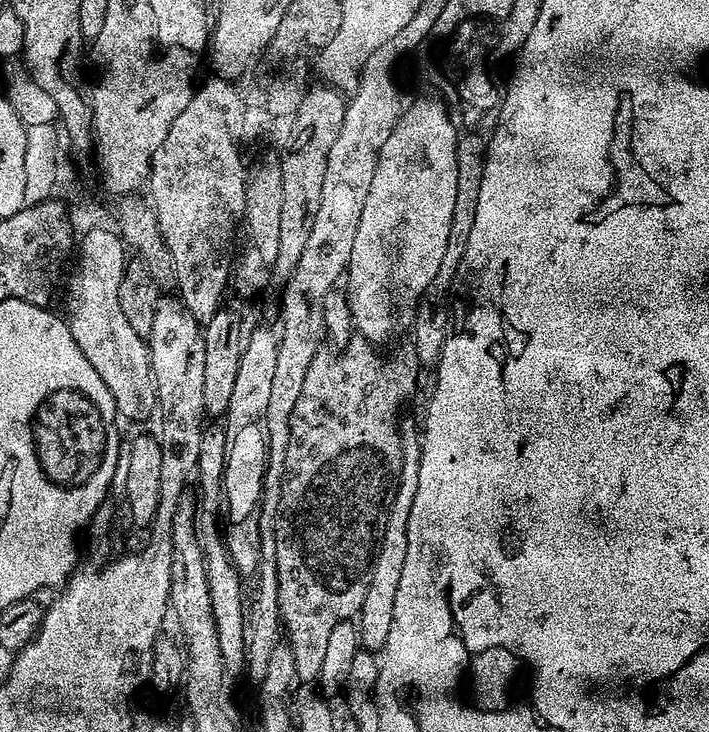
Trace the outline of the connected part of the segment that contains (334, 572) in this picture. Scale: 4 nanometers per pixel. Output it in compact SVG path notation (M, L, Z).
M356 334L347 345L341 347L336 353L337 356L331 356L330 353L325 350L320 350L316 354L313 361L310 362L308 371L306 371L305 382L302 387L302 394L298 397L298 402L294 405L294 410L290 416L290 438L289 449L286 450L286 462L284 470L284 479L281 486L281 500L279 509L280 533L276 536L276 577L274 577L274 583L277 588L277 604L280 607L280 623L286 629L286 643L291 648L294 654L294 670L296 671L296 679L300 682L316 682L320 679L320 671L322 670L322 662L326 651L326 646L330 643L330 634L334 630L334 626L338 626L338 622L343 620L352 620L357 615L362 606L362 601L366 599L366 586L370 582L370 574L372 573L372 559L376 556L376 548L380 545L380 539L382 538L382 530L386 530L386 514L390 514L390 502L394 502L394 494L398 490L398 478L402 474L402 442L400 441L400 422L402 419L402 413L400 413L400 407L411 398L416 392L416 379L419 378L422 373L422 367L419 361L416 360L416 355L411 347L400 348L397 352L392 352L389 356L383 356L381 349L377 345L371 344L369 340L365 340L363 336Z

